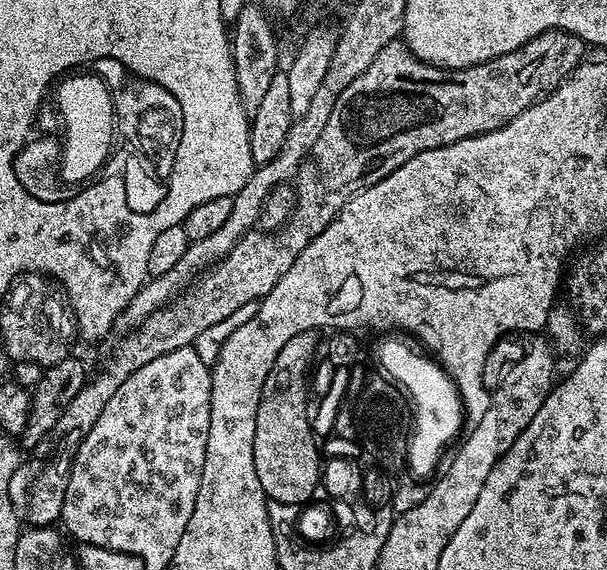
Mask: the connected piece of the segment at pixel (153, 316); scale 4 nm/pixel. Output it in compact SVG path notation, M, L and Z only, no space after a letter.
M554 30L544 32L527 41L522 48L516 48L514 52L508 52L502 56L491 58L482 64L476 64L470 68L436 68L426 60L421 60L405 44L404 39L398 38L387 42L375 62L339 94L339 102L335 102L335 110L331 110L331 118L327 118L327 126L323 126L323 134L319 134L319 142L311 150L311 154L299 166L295 177L297 189L297 205L291 214L291 218L282 228L276 232L266 230L250 230L239 242L235 242L232 250L212 265L194 283L186 287L176 298L169 301L161 308L156 308L141 324L121 336L122 340L113 348L113 353L105 360L101 372L97 372L86 379L85 385L67 402L59 422L50 430L45 439L35 445L35 452L47 459L42 462L41 469L33 476L33 485L29 488L29 501L23 508L23 520L26 525L35 528L48 528L56 525L61 519L63 502L67 494L67 482L71 474L71 466L75 454L84 438L95 426L99 414L103 414L103 406L115 395L115 390L139 370L139 366L147 366L151 358L159 358L163 354L171 354L171 350L188 348L196 345L199 334L207 330L207 326L215 326L228 318L243 302L252 300L260 302L291 270L295 258L303 254L303 250L312 240L319 238L323 230L336 216L341 213L343 206L353 196L358 196L364 188L369 188L375 182L387 178L403 162L411 162L415 154L423 154L427 150L435 150L443 146L451 146L460 140L468 140L470 136L478 136L491 130L499 130L511 118L523 114L532 104L537 103L542 97L554 90L561 84L560 77L567 71L574 71L586 59L587 45L584 40L575 34Z

